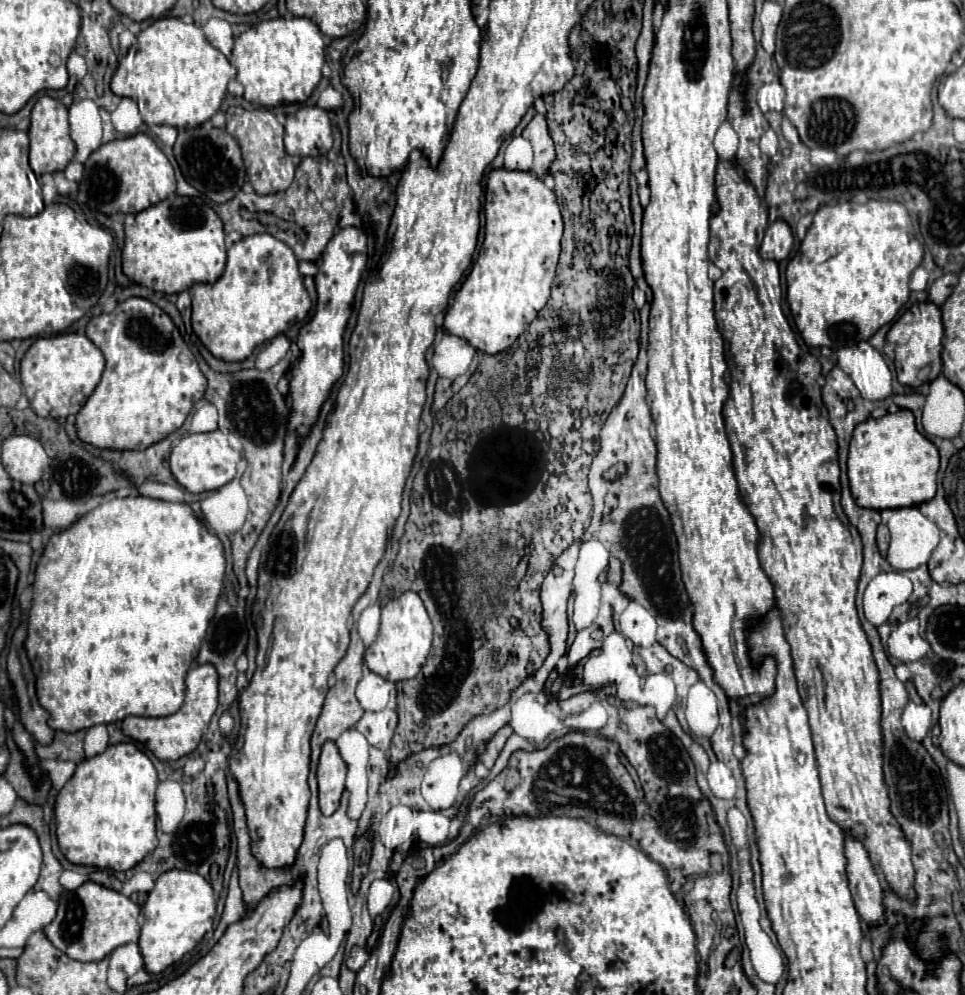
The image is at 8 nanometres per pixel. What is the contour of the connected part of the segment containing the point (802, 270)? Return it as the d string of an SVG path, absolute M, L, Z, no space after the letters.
M870 199L868 203L860 205L860 203L852 203L852 201L844 201L844 203L836 203L836 205L824 205L820 207L816 213L814 213L814 221L798 249L798 253L790 259L788 267L786 267L786 299L788 299L788 305L790 305L790 313L792 313L792 319L802 335L802 339L806 341L806 345L810 347L830 347L830 349L840 349L840 347L848 347L852 343L858 343L858 341L868 341L882 325L890 323L898 311L902 309L902 305L908 301L908 295L910 295L910 287L908 287L908 281L910 281L910 275L912 271L922 263L922 255L924 255L924 249L922 245L918 243L918 239L914 237L914 229L912 229L912 219L906 211L906 207L898 201L886 201L886 199Z

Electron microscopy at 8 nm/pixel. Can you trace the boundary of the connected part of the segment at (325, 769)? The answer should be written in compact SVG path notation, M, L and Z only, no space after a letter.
M326 741L322 745L322 755L318 763L318 799L320 799L320 811L324 815L332 815L338 805L346 783L346 763L342 761L338 747L334 741Z

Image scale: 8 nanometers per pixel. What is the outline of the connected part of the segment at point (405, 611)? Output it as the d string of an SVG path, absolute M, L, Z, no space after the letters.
M406 591L400 597L390 599L382 607L380 633L378 633L376 643L368 647L364 661L370 671L378 673L380 677L388 681L412 679L420 673L422 665L426 663L426 657L432 647L432 633L434 633L434 627L422 599L414 591Z

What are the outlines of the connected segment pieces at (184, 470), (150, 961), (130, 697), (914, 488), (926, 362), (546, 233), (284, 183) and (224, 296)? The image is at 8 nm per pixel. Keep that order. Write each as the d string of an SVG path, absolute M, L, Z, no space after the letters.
M216 429L210 433L190 433L184 435L174 447L172 453L168 457L170 461L170 469L176 477L176 481L188 489L190 493L204 493L204 491L214 491L226 483L232 481L232 477L236 475L236 467L240 463L240 453L236 453L224 431Z
M168 871L156 879L142 907L142 929L138 947L144 957L144 969L150 975L164 971L190 953L198 941L212 929L216 913L216 899L210 883L192 871Z
M116 497L110 499L84 517L80 517L68 529L54 533L46 543L44 555L36 567L36 581L34 581L34 605L28 615L28 637L26 637L26 651L32 663L32 671L36 675L36 693L40 705L50 713L48 725L60 731L80 731L88 729L98 723L114 723L122 721L128 715L140 717L166 717L176 713L182 707L184 699L184 677L190 665L196 661L200 645L204 641L206 629L210 619L216 611L216 601L222 591L226 559L224 559L224 545L222 541L208 533L206 525L194 515L188 503L170 503L152 497Z
M908 409L888 413L880 419L866 419L854 431L848 453L848 479L856 505L866 509L916 507L936 493L938 449L918 433L914 415Z
M930 301L916 303L904 315L892 325L892 329L886 335L888 343L894 343L894 367L896 367L896 377L902 385L906 387L920 387L922 383L930 383L936 379L942 371L942 337L944 337L944 327L942 327L942 313L940 307L936 307Z
M494 169L488 175L486 183L484 215L486 215L484 245L470 275L456 293L454 303L448 307L448 313L444 317L444 331L452 331L452 335L460 335L460 339L468 339L468 343L472 343L472 347L476 347L478 351L496 355L500 351L506 351L528 329L532 319L546 305L550 297L552 279L556 276L560 237L564 225L554 191L548 189L530 171Z
M230 107L226 111L226 131L238 141L248 179L258 195L272 195L272 193L286 191L290 187L296 167L292 163L292 157L284 151L282 145L284 127L272 111L268 109L246 111L242 107Z
M268 233L244 237L228 249L222 277L212 285L192 285L192 329L202 345L222 361L244 361L252 351L286 333L310 311L310 297L298 273L294 251Z

